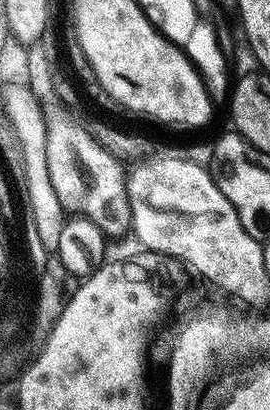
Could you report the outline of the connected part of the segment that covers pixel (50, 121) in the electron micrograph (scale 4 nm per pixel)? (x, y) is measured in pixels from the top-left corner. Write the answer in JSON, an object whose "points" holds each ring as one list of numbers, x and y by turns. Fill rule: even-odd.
{"points":[[63,112,46,115,47,162,50,182,60,207,69,214,82,214,99,226,106,237,126,235,131,228,131,206,127,198,126,169,106,150,92,131,76,124]]}

